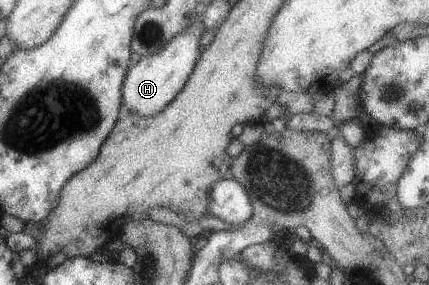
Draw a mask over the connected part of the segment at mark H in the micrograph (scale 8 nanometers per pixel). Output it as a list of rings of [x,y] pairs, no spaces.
[[[199,20],[197,25],[174,37],[160,52],[142,57],[134,67],[131,67],[122,89],[124,109],[129,109],[143,117],[151,117],[171,103],[197,65],[201,55],[197,42],[202,35],[202,21]]]

